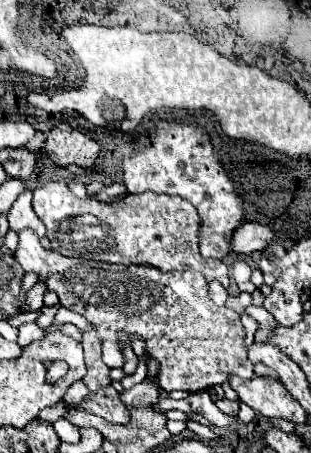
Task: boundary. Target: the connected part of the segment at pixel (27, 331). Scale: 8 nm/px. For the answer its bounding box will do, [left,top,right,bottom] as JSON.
[16,322,44,346]

